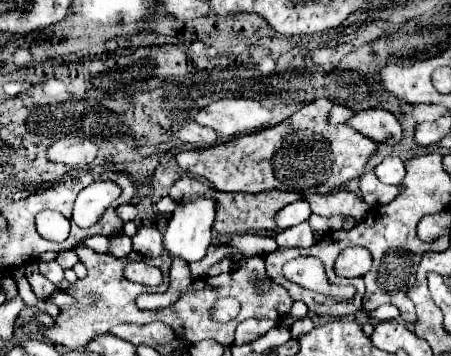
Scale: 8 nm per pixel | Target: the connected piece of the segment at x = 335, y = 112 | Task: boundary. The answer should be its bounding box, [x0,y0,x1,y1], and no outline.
[330,104,352,124]

